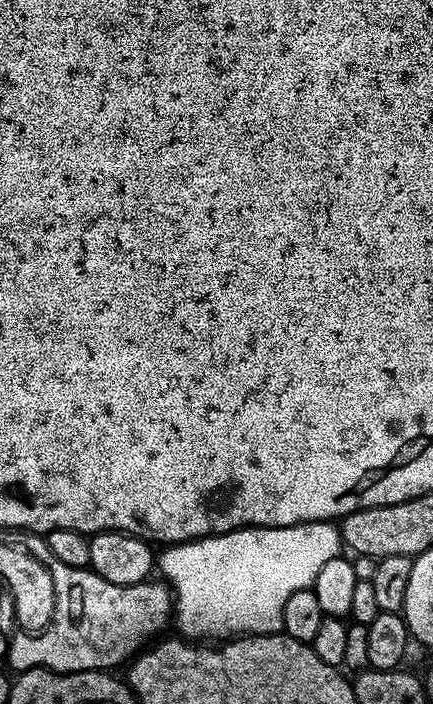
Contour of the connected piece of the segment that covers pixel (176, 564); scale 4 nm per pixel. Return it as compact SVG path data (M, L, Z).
M343 523L338 524L304 524L300 528L270 528L255 532L241 532L239 536L228 536L225 540L208 540L205 544L190 544L186 548L168 548L165 551L164 564L169 573L178 581L178 615L174 625L175 637L192 646L208 646L210 644L225 644L239 642L245 638L257 636L279 636L284 631L282 613L286 610L286 601L290 594L311 592L315 589L318 574L330 566L330 562L338 562L349 555L348 535Z

